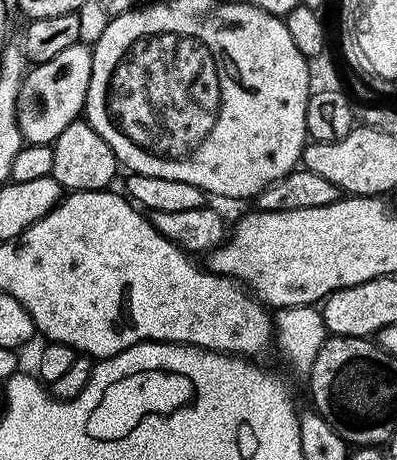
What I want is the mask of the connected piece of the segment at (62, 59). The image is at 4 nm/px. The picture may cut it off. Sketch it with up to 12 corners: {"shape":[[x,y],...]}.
{"shape":[[79,41],[21,79],[22,139],[52,140],[84,115],[92,49]]}

